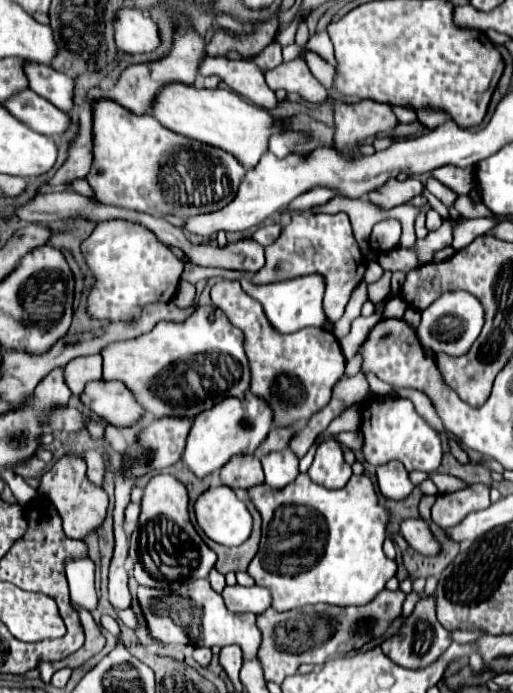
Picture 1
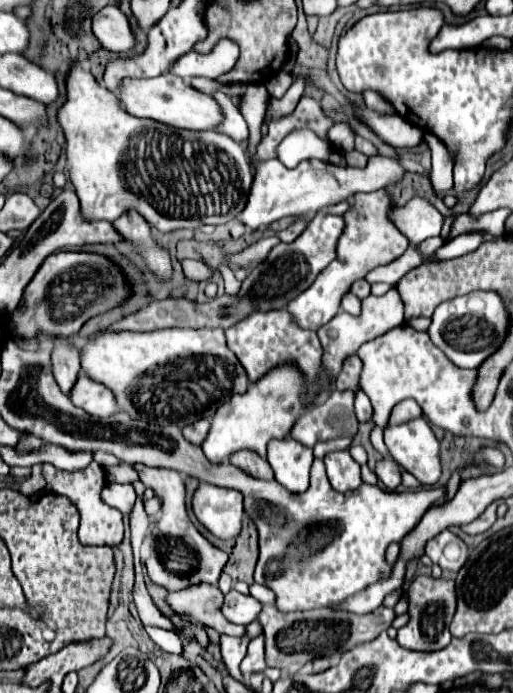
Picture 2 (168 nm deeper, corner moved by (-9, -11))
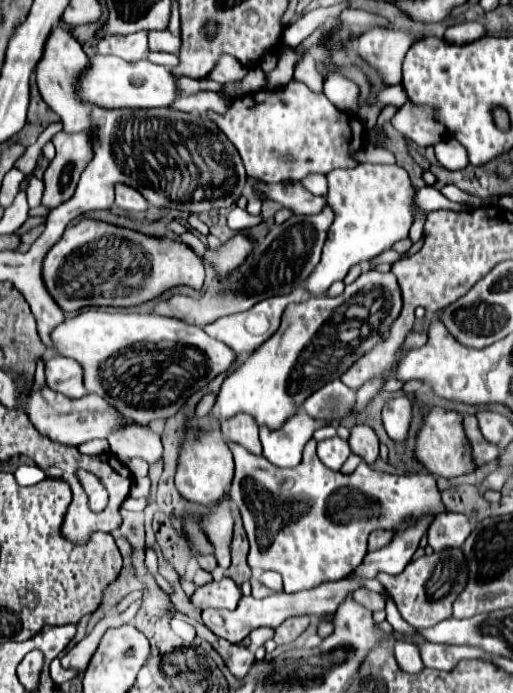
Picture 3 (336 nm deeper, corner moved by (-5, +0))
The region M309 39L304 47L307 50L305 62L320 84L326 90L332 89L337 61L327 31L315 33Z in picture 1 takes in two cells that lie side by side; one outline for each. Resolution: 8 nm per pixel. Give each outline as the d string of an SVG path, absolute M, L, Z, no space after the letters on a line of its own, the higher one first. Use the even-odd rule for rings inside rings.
M321 31L315 33L308 40L307 45L304 47L309 52L314 52L331 64L331 66L337 69L337 61L334 54L333 45L328 37L327 31Z
M307 51L305 62L310 72L319 80L320 84L322 84L326 90L332 89L336 69L333 68L327 60L322 58L322 56L314 52Z

